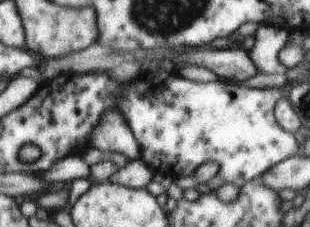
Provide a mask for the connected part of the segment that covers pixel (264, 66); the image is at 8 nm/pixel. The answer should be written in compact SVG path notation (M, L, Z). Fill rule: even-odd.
M257 24L253 39L254 44L247 51L257 73L269 75L286 72L287 68L279 63L278 53L289 37L287 33L288 30L276 25Z

